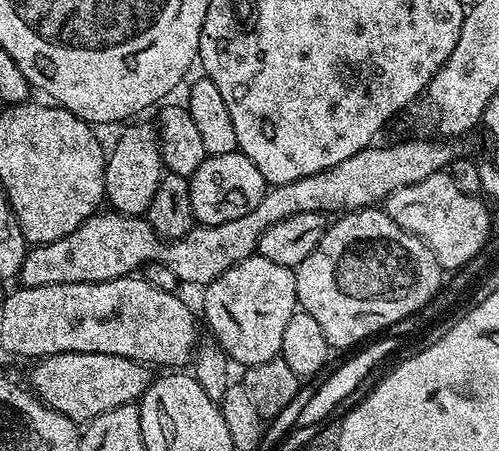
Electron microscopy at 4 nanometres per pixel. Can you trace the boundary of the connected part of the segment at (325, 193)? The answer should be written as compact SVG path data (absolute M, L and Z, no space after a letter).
M411 138L408 142L395 142L392 146L372 144L367 149L357 152L357 156L349 156L349 160L341 160L333 168L325 172L317 172L313 176L305 176L301 180L293 180L289 184L271 186L267 194L253 208L253 212L245 212L245 216L237 216L237 220L229 220L225 224L216 226L194 225L185 236L170 240L157 236L157 232L147 222L146 217L118 212L96 212L89 216L76 230L69 232L69 236L61 236L61 240L46 242L44 246L32 245L27 251L25 260L21 264L17 275L23 286L44 286L45 284L85 284L86 282L108 282L134 275L142 271L148 262L163 262L167 266L175 267L175 274L180 283L205 288L217 276L221 276L233 264L241 264L241 260L250 258L259 249L259 241L265 232L277 220L285 220L289 216L297 216L297 212L350 212L374 207L382 203L397 188L405 188L409 184L417 184L417 180L425 180L425 176L433 176L447 168L457 157L455 142L444 141L444 146L438 146L427 138Z

